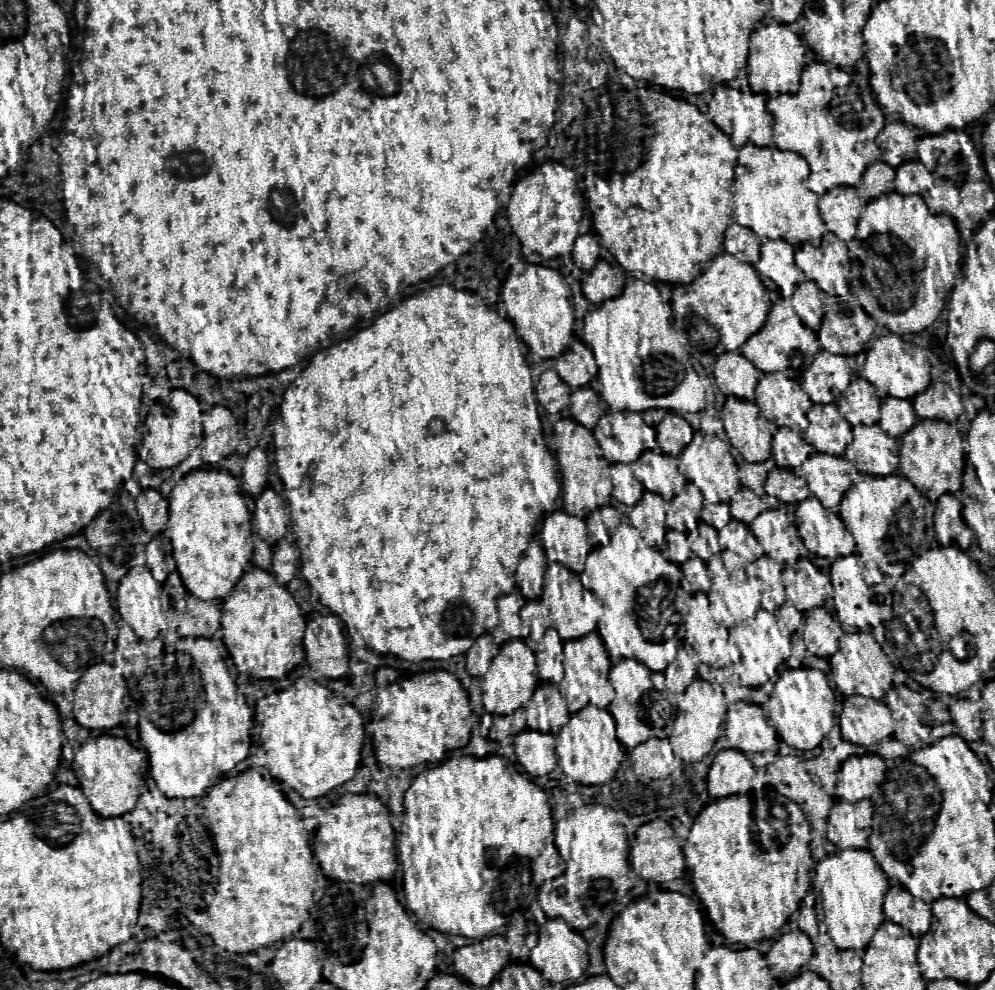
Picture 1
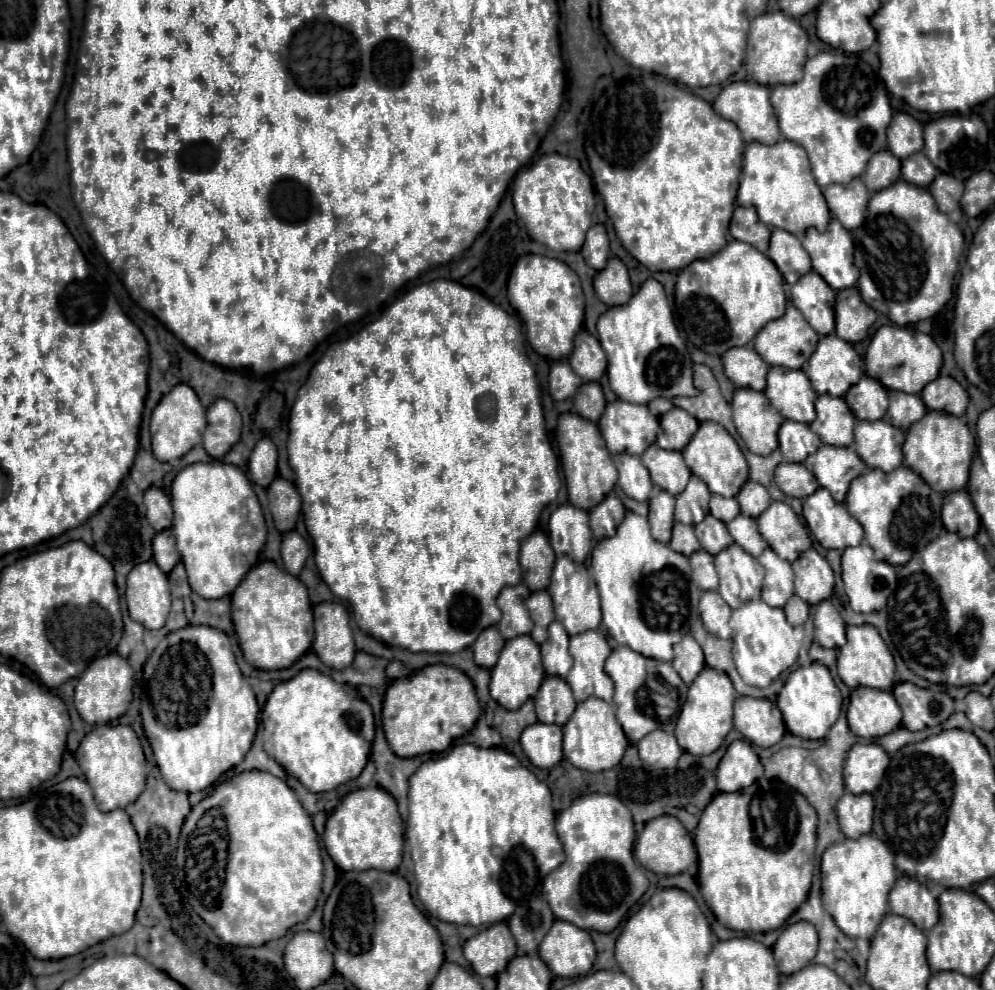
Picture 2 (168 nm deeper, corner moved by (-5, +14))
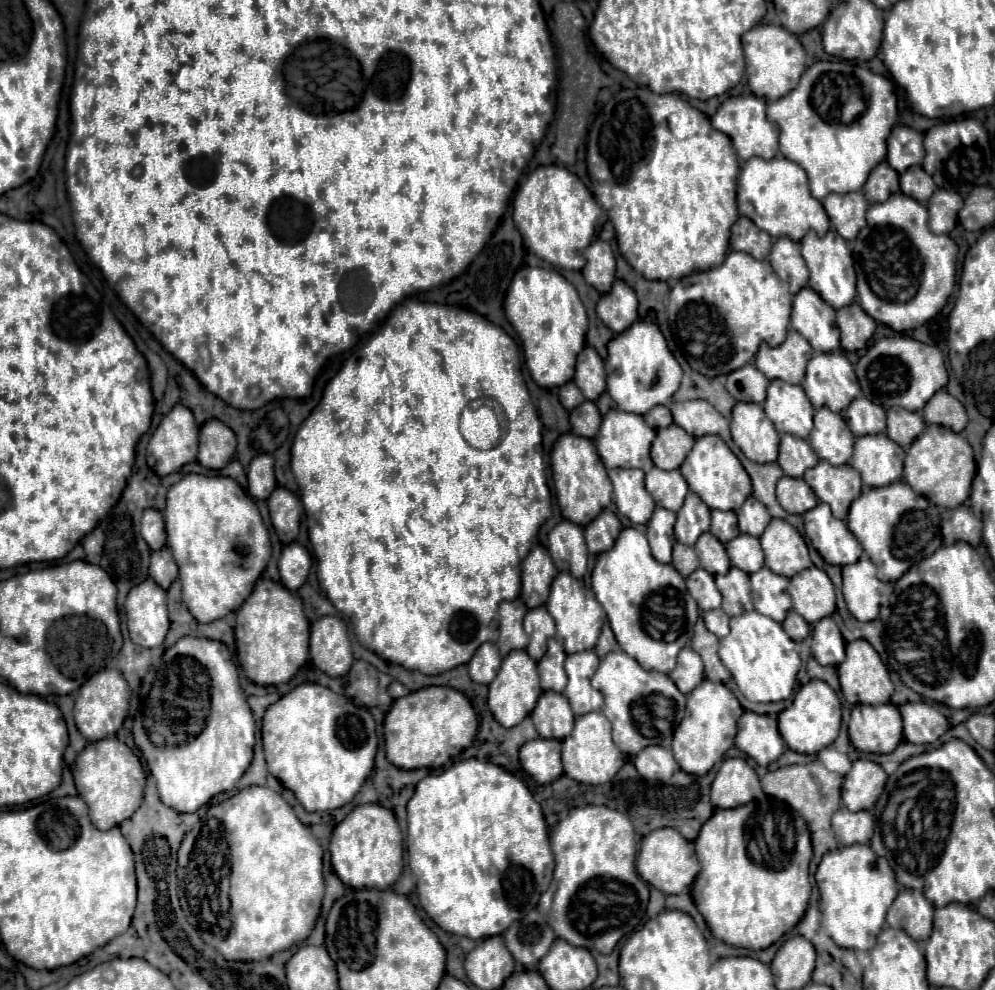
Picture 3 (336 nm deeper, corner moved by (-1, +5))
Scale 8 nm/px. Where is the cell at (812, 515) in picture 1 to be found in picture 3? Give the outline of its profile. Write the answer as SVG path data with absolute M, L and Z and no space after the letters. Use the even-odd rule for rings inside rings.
M818 504L804 514L806 536L820 556L832 566L846 566L858 562L862 556L862 546L848 530L844 520L832 516L828 504Z

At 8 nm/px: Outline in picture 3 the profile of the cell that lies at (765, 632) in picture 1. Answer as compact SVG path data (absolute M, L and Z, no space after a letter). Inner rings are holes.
M744 612L730 620L730 634L720 640L720 660L730 670L740 692L750 702L780 702L786 700L796 684L800 656L782 624L758 612Z

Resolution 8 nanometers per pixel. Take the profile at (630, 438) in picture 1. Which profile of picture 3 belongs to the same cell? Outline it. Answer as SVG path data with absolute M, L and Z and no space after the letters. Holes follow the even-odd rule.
M610 410L604 420L602 420L602 426L594 438L594 444L596 444L596 450L604 462L606 468L612 468L612 466L636 466L636 468L646 468L648 470L652 468L652 460L650 460L650 446L656 438L656 430L652 430L642 416L638 414L628 414L628 412L622 412L622 410Z

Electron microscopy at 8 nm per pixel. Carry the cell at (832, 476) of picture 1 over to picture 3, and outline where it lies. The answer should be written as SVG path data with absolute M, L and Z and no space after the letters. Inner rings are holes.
M820 460L814 468L806 470L804 480L812 486L820 502L830 504L832 514L840 520L848 516L848 506L860 496L862 490L860 474L852 466L832 466L826 460Z

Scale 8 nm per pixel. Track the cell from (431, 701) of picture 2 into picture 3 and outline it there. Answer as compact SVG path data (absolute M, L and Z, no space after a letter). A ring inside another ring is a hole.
M430 686L394 700L384 720L386 758L398 768L440 768L466 750L476 736L478 716L468 698L446 686Z

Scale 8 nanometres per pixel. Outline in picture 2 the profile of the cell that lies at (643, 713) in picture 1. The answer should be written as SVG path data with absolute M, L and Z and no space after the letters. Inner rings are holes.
M616 647L606 659L604 671L614 681L616 719L620 721L630 743L638 743L644 735L648 735L654 729L664 729L668 733L674 731L676 715L686 699L688 687L670 663L652 661L628 647Z

